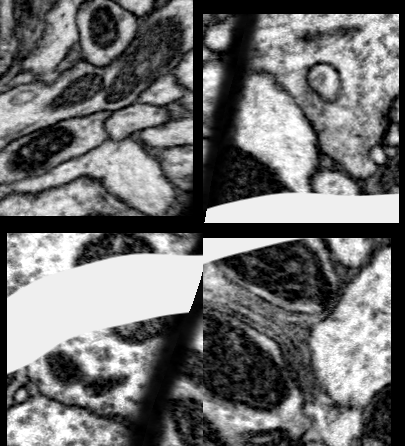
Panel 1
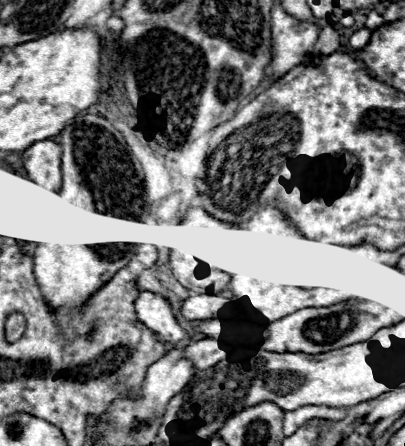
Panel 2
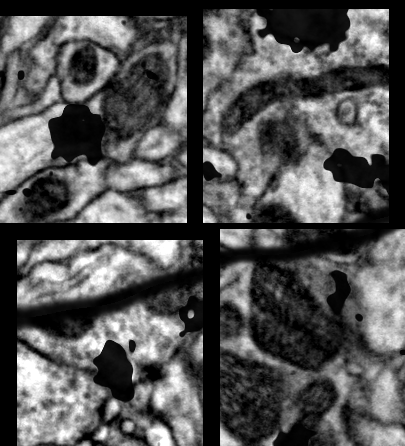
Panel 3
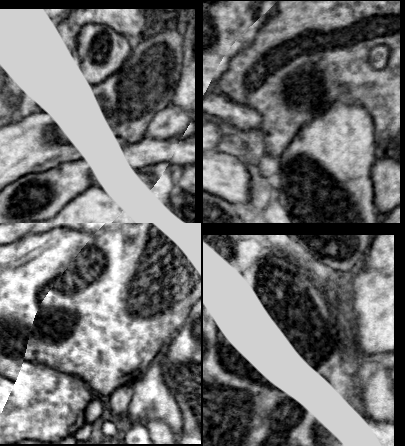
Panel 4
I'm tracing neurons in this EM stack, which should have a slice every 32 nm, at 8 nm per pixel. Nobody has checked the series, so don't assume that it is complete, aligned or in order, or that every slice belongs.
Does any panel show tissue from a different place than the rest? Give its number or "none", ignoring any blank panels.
none

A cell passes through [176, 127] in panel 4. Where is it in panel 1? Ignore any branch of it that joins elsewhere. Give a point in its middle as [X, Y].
[163, 91]

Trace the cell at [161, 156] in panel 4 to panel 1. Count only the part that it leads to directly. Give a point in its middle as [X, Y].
[137, 117]

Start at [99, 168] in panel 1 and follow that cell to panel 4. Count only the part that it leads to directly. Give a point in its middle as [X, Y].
[100, 218]

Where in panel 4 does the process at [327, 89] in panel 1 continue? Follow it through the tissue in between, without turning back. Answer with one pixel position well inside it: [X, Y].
[378, 57]

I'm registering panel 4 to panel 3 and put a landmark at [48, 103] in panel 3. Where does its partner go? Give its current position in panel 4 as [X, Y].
[26, 113]

